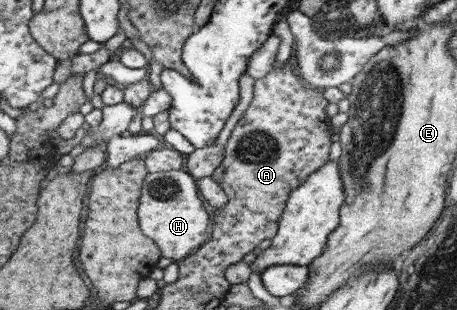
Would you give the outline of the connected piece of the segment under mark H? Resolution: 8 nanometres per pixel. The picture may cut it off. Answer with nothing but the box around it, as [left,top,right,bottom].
[137,168,210,263]

